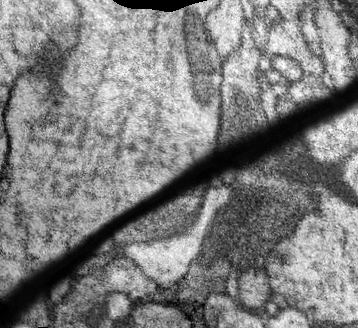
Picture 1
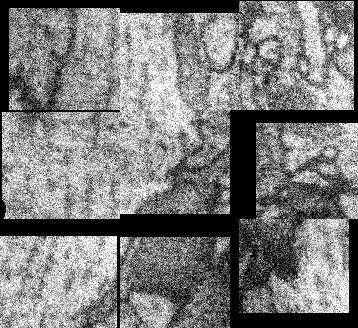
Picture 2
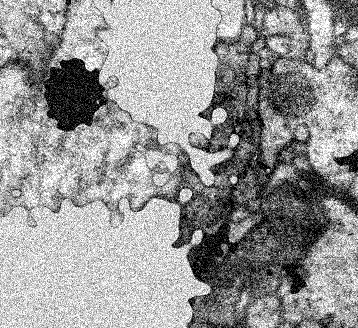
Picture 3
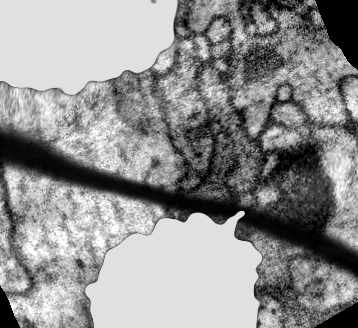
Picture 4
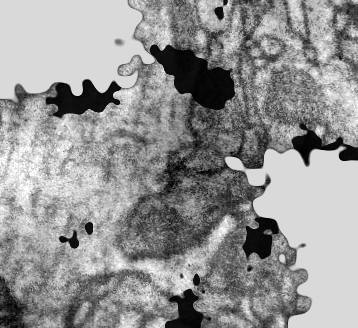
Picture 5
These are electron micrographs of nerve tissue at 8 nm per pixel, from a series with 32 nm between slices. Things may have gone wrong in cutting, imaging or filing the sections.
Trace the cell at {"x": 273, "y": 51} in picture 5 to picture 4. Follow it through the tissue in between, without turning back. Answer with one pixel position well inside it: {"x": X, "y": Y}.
{"x": 220, "y": 30}

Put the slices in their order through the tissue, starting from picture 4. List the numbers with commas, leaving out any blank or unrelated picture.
4, 2, 3, 1, 5

